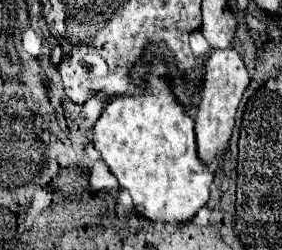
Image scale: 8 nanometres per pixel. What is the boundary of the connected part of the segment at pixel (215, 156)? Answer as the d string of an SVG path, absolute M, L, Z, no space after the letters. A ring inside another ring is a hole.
M214 49L210 57L204 63L204 83L200 91L200 105L198 105L198 115L196 115L196 143L198 143L198 153L202 161L208 165L220 165L222 155L228 147L228 139L232 135L234 127L234 115L236 107L242 99L244 89L250 83L248 69L236 49Z

